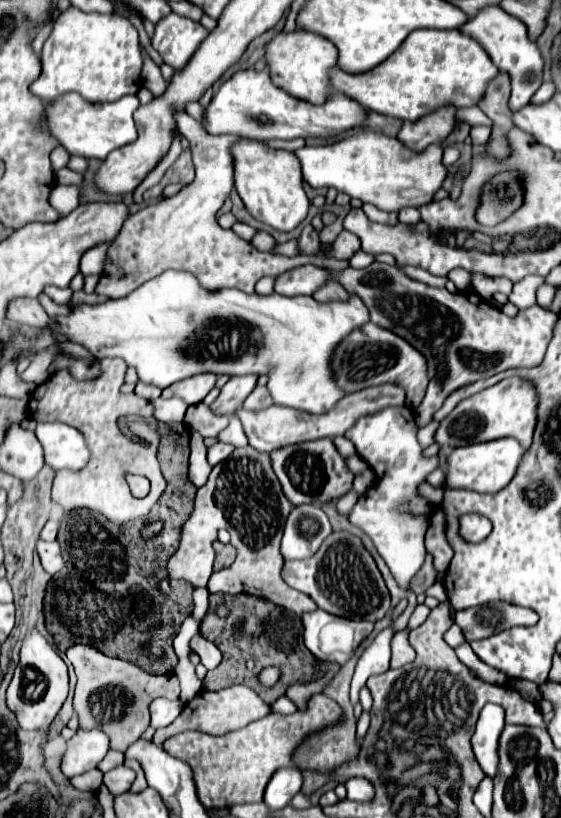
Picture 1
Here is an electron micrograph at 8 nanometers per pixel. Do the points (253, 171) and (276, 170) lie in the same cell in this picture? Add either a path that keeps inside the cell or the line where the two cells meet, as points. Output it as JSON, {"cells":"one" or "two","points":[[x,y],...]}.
{"cells":"one","points":[[264,178]]}

